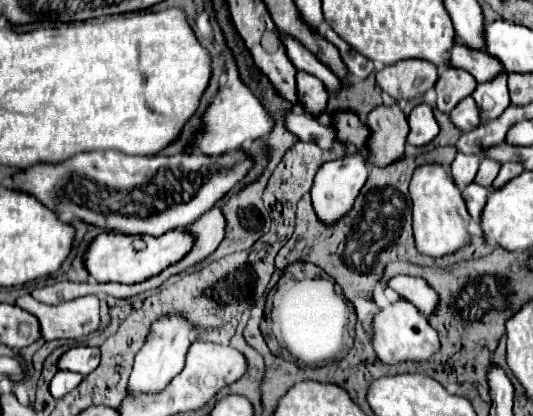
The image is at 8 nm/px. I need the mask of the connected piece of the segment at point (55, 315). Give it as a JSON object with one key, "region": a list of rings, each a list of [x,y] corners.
{"region":[[[26,294],[16,300],[16,306],[22,306],[22,310],[28,310],[30,314],[34,314],[38,318],[42,340],[54,340],[54,338],[44,338],[44,336],[80,338],[80,336],[68,336],[68,334],[86,336],[86,334],[94,332],[100,324],[96,296],[82,296],[72,302],[48,306],[48,304],[34,300],[30,294]]]}

